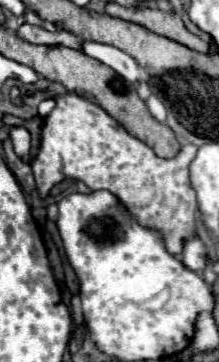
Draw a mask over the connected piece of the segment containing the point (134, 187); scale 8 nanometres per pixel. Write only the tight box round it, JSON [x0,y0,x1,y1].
[32,91,196,257]

